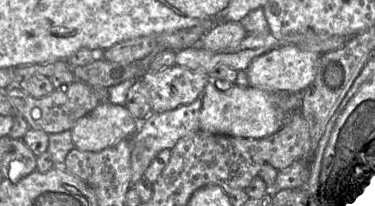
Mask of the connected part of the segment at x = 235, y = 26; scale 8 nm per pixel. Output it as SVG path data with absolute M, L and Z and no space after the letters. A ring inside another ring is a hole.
M226 21L209 29L199 45L205 50L222 52L236 48L246 36L247 32L240 22Z

